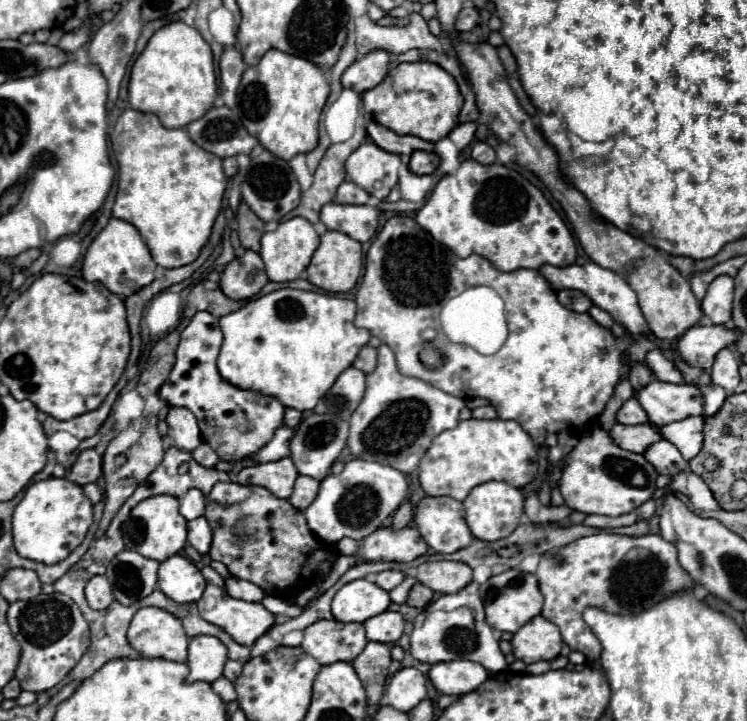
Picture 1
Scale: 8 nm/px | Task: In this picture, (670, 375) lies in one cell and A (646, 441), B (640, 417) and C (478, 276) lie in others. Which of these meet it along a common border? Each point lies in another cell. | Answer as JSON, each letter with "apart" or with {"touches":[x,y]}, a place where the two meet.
{"A":"apart","B":"apart","C":{"touches":[660,350]}}

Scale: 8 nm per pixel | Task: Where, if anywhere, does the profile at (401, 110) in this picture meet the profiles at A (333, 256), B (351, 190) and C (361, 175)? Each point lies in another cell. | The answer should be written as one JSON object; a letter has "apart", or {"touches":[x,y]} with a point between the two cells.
{"A":"apart","B":"apart","C":"apart"}

